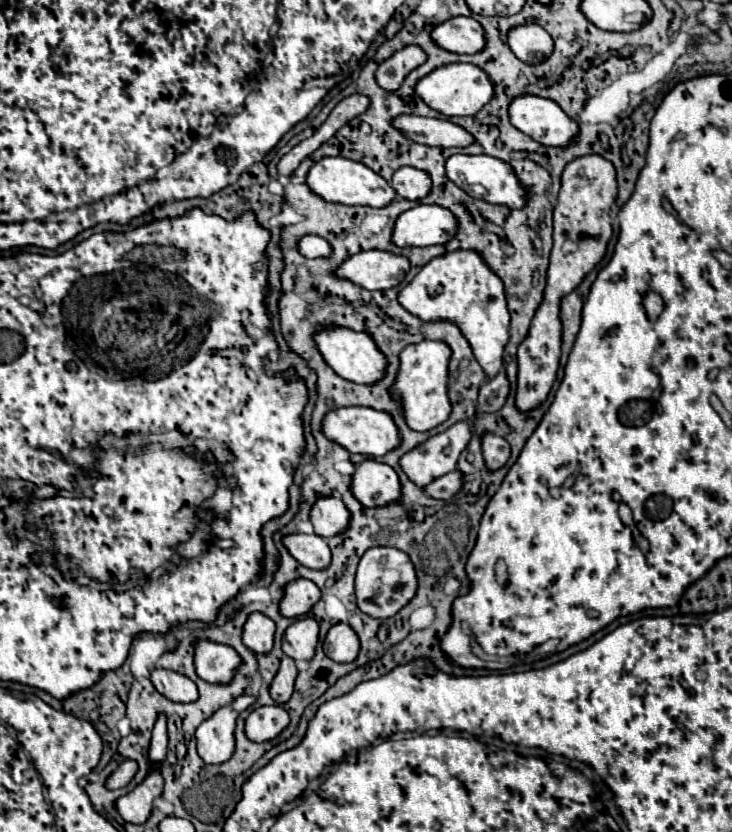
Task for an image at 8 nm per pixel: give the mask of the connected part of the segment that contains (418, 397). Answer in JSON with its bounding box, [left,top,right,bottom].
[392,340,452,432]

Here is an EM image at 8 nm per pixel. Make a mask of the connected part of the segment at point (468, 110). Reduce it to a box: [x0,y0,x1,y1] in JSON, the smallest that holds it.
[416,64,494,116]

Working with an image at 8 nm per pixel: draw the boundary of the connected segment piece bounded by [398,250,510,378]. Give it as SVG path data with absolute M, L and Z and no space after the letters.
M454 250L430 260L408 285L400 290L400 304L422 320L452 320L470 342L474 356L488 378L502 368L502 352L508 342L510 314L502 280L482 260L480 252Z

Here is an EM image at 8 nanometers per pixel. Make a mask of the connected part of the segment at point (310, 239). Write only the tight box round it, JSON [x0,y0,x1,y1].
[300,236,332,258]

